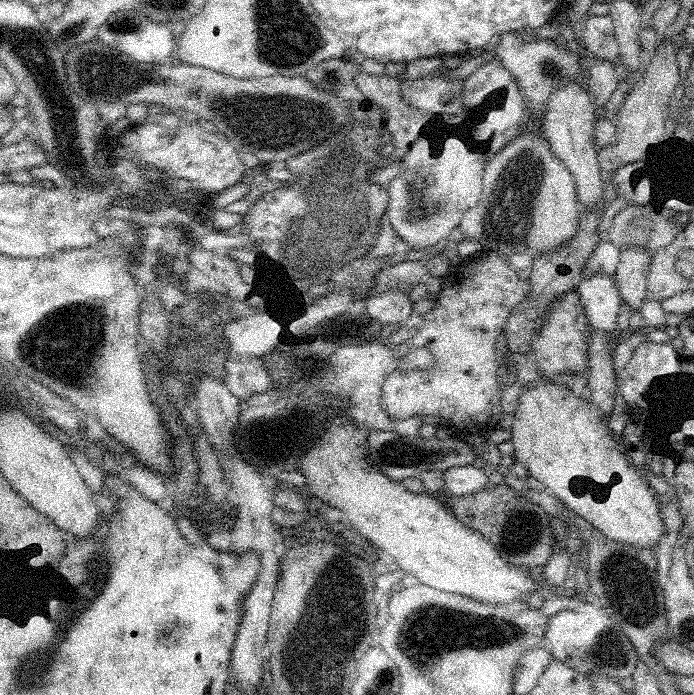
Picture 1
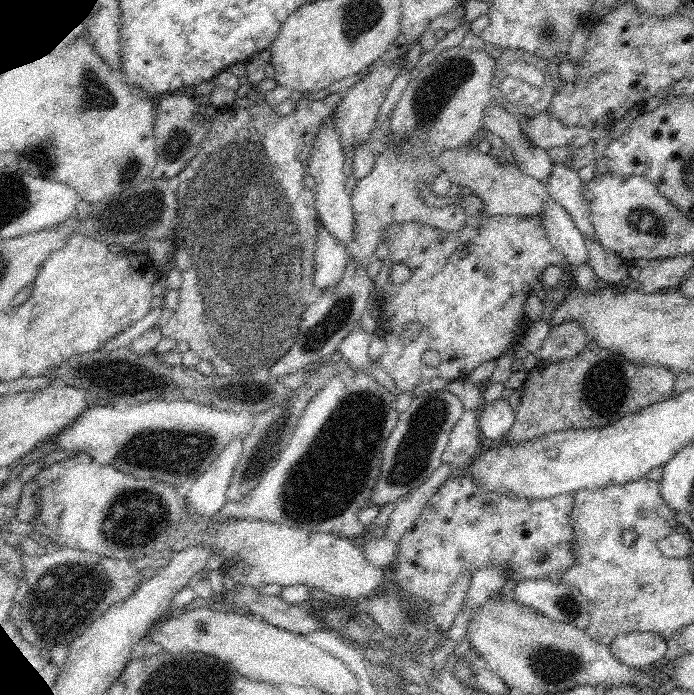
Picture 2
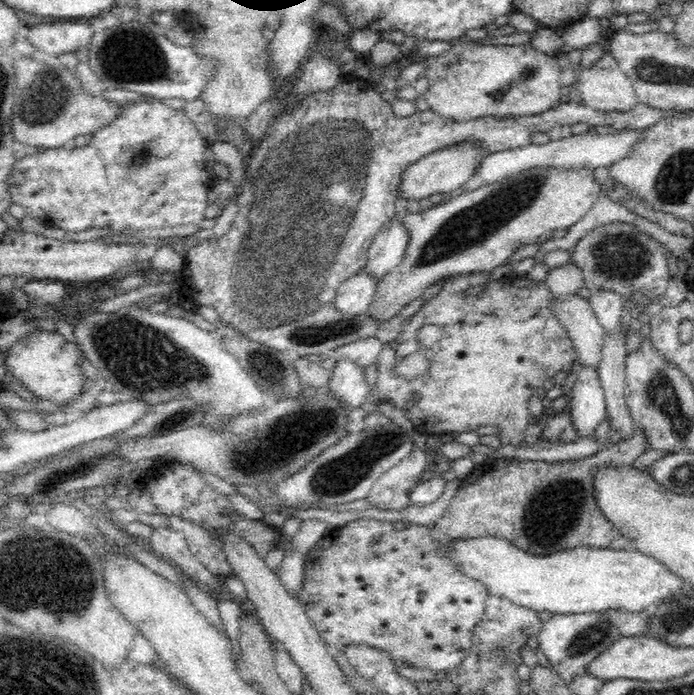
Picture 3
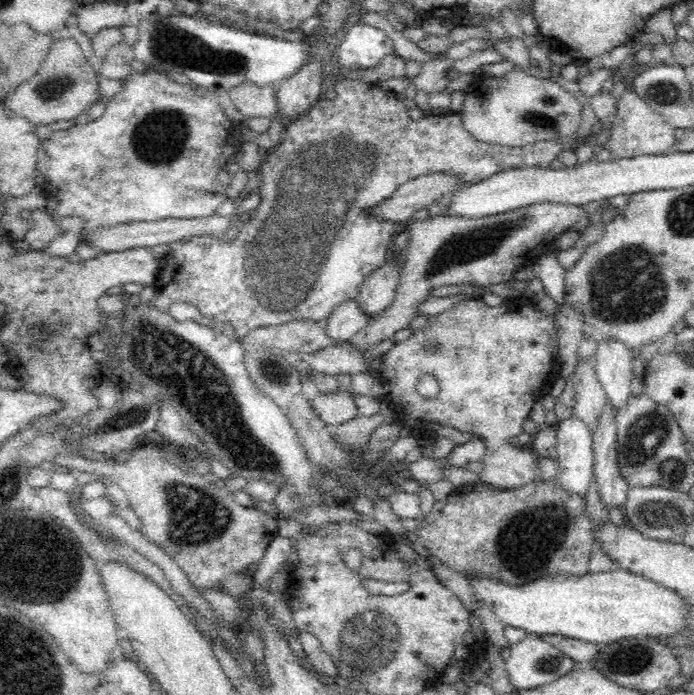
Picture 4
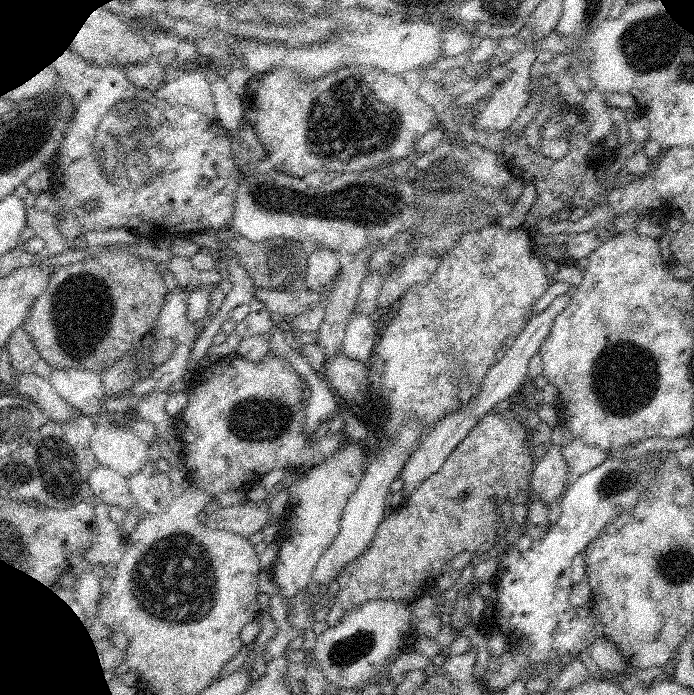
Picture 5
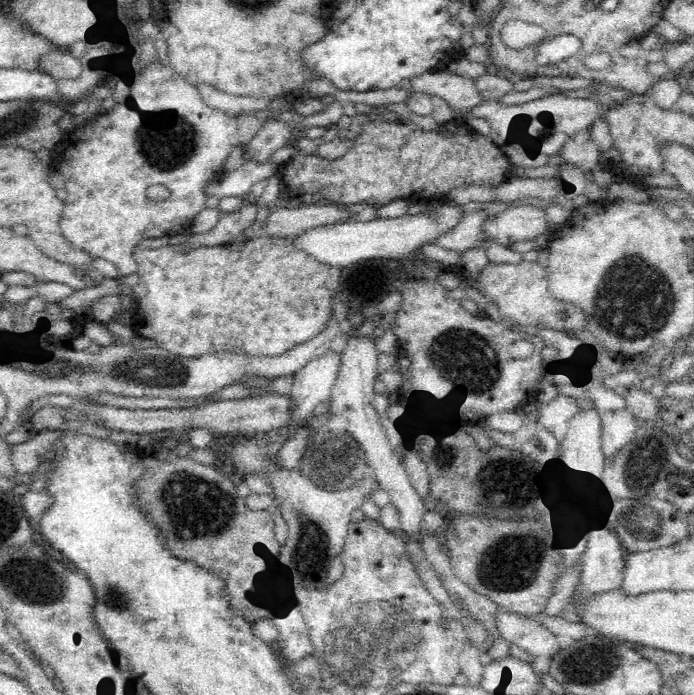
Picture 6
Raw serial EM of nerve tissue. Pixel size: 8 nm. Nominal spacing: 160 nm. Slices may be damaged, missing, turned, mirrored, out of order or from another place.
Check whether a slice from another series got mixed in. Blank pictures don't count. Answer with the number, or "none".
none

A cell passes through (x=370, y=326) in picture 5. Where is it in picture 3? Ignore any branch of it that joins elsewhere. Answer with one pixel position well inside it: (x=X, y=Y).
(x=354, y=297)

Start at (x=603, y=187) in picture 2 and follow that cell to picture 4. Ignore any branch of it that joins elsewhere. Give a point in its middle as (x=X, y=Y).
(x=651, y=452)

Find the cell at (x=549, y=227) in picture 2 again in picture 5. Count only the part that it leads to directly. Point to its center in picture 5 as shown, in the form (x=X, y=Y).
(x=82, y=388)

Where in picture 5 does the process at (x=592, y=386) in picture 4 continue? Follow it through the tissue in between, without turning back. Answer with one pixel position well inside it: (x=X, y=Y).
(x=118, y=448)

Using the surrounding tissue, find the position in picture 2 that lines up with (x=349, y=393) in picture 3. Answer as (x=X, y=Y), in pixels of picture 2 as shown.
(x=371, y=386)

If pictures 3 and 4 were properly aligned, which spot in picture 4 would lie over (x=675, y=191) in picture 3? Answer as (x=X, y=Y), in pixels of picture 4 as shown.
(x=689, y=225)

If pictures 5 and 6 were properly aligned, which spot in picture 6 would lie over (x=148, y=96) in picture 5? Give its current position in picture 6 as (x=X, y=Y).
(x=326, y=668)

